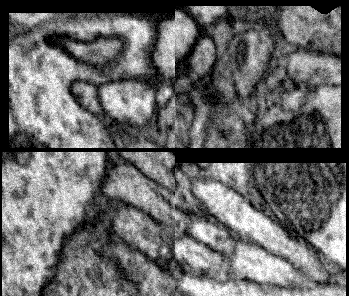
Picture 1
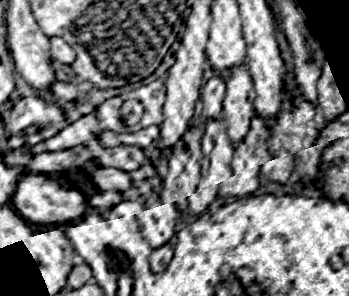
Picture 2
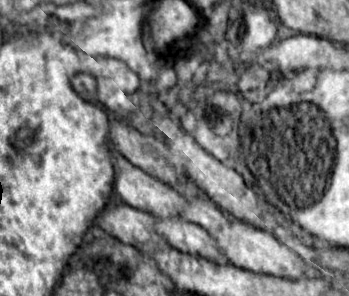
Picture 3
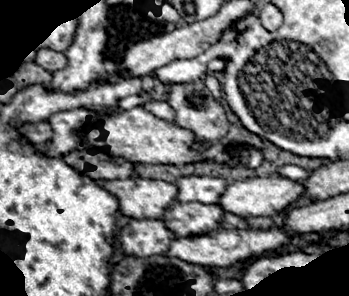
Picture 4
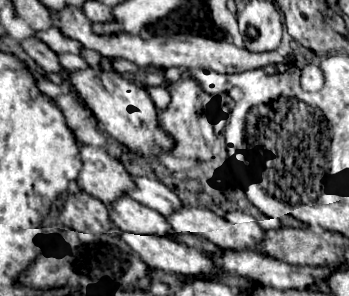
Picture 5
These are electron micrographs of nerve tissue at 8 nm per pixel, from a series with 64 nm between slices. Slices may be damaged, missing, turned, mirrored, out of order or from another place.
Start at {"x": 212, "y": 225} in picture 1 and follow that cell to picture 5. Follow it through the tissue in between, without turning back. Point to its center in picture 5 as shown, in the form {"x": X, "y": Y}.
{"x": 151, "y": 192}

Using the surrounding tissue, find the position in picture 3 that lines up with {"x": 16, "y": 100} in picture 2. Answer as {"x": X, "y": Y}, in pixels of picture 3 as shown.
{"x": 274, "y": 24}

